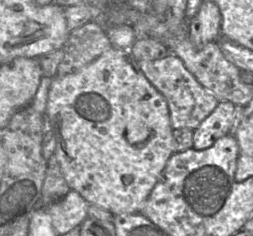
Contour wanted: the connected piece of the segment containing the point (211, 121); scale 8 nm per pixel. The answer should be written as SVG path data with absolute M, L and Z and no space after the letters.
M219 102L215 110L193 132L193 149L210 148L218 139L229 135L236 114L232 102Z

